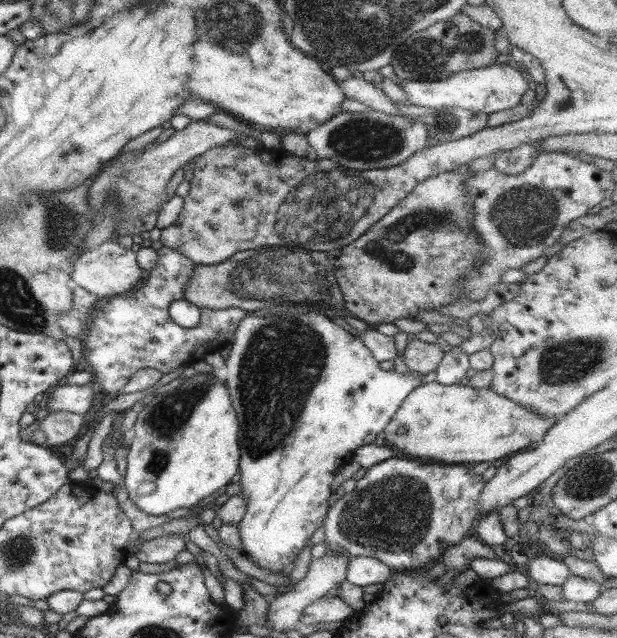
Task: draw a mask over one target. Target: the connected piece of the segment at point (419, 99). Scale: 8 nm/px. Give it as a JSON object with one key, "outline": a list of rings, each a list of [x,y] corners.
{"outline":[[[491,64],[484,68],[460,71],[446,80],[405,81],[401,87],[408,96],[410,104],[418,107],[435,108],[463,108],[470,112],[482,112],[490,115],[519,106],[526,91],[529,90],[529,77],[517,65]]]}

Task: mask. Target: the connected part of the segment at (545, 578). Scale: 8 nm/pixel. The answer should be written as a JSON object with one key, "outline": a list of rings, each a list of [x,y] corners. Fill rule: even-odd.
{"outline":[[[549,552],[538,555],[523,568],[528,578],[540,585],[561,586],[571,576],[563,560],[554,559]]]}

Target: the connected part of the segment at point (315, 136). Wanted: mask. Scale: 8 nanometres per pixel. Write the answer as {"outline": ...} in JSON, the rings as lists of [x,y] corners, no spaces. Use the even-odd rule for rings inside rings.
{"outline":[[[382,112],[340,113],[326,123],[310,130],[306,139],[318,159],[329,159],[341,168],[353,171],[388,169],[404,164],[424,148],[428,147],[428,129],[420,122],[412,123],[411,118],[388,116]]]}

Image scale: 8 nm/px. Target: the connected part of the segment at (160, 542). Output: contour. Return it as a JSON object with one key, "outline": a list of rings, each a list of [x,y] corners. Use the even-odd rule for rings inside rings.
{"outline":[[[167,534],[140,544],[136,557],[140,563],[164,564],[174,560],[176,554],[186,550],[188,537],[184,534]]]}

